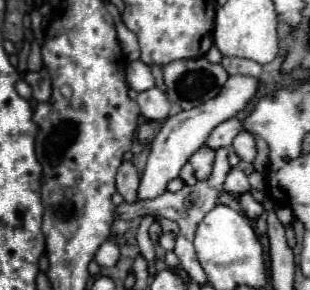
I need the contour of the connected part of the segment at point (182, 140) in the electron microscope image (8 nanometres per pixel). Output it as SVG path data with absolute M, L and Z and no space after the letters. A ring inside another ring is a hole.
M231 76L227 80L227 84L223 86L223 90L219 90L219 94L215 98L199 104L197 108L181 110L181 112L169 116L161 124L161 128L157 130L157 134L155 134L155 138L151 142L151 154L149 154L145 172L141 176L141 184L139 184L139 200L161 196L167 190L169 180L179 176L179 170L189 160L189 156L205 144L207 134L211 134L211 130L215 126L219 126L221 122L233 118L239 110L243 110L247 106L247 102L255 96L257 88L259 88L257 78L251 78L251 76Z

